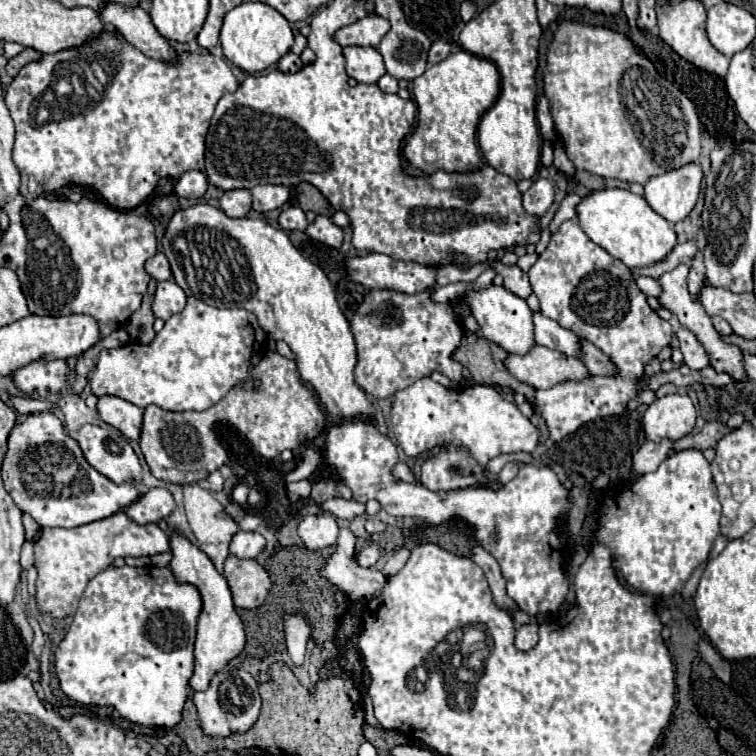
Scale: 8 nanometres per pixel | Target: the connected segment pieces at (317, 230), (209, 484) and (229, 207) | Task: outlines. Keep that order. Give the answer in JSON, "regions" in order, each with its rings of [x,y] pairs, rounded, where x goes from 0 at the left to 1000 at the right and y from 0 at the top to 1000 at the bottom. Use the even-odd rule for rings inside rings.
{"regions":[[[[417,286],[414,294],[409,294],[406,304],[403,304],[414,317],[419,320],[427,320],[433,325],[440,325],[440,328],[448,328],[451,325],[451,317],[454,317],[454,304],[446,302],[438,288],[433,286]]],[[[284,622],[284,624],[279,624],[271,635],[266,635],[263,638],[269,646],[274,646],[274,648],[295,648],[295,630]]],[[[324,249],[295,254],[295,259],[290,262],[290,272],[300,286],[327,286],[327,280],[332,278],[332,254]]]]}

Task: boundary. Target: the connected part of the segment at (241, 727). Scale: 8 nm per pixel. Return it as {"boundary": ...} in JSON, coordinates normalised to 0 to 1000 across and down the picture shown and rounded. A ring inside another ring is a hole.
{"boundary":[[[308,884],[306,889],[300,889],[300,886],[290,889],[279,899],[279,905],[271,915],[255,918],[255,929],[263,942],[266,966],[269,966],[269,971],[274,971],[279,976],[298,976],[311,968],[327,968],[337,958],[337,952],[343,947],[343,937],[345,937],[340,899],[321,884]]]}

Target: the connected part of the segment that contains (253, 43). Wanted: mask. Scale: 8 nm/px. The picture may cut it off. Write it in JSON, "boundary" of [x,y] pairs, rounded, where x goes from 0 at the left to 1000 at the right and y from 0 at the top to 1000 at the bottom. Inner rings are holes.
{"boundary":[[[321,3],[298,19],[290,53],[303,82],[329,98],[337,98],[366,85],[372,74],[382,69],[388,61],[388,42],[382,29],[364,11],[348,3]]]}

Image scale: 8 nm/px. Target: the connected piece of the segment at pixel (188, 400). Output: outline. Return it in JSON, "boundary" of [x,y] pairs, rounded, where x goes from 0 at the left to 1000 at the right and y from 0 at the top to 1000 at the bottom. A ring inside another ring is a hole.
{"boundary":[[[247,394],[245,410],[218,423],[216,437],[205,442],[200,455],[171,452],[160,460],[136,463],[123,489],[120,516],[126,524],[139,524],[139,521],[160,524],[163,529],[171,529],[184,540],[208,534],[216,542],[266,545],[287,534],[292,526],[298,526],[300,519],[306,519],[311,511],[332,503],[332,489],[337,481],[343,481],[348,468],[351,468],[351,439],[345,437],[340,421],[332,413],[321,407],[308,407],[308,410],[284,407],[269,402],[261,394]]]}

